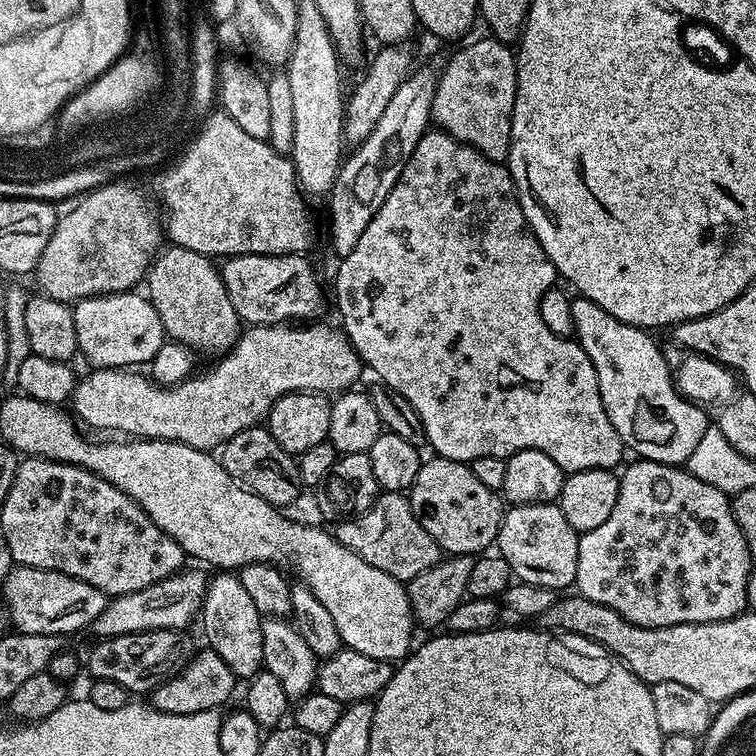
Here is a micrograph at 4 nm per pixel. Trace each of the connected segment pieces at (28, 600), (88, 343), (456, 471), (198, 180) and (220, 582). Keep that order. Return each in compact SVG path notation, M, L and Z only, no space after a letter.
M13 567L2 583L3 607L8 610L11 627L26 634L50 634L67 637L68 632L87 629L102 614L109 597L102 590L73 576L41 568Z
M129 290L126 292L111 292L101 296L91 296L85 300L75 301L76 333L78 334L78 352L82 357L92 363L93 369L98 368L131 368L151 365L154 354L162 350L166 342L166 333L162 326L162 318L158 310L149 302L147 295L139 291Z
M431 459L421 463L412 487L406 493L414 518L422 522L422 530L426 530L445 553L470 557L487 553L495 545L505 514L505 509L500 508L501 497L482 486L469 465L456 460Z
M223 110L216 113L204 124L204 129L196 136L196 141L188 148L188 153L177 162L173 168L168 168L160 176L160 196L164 199L163 211L166 213L166 236L175 247L189 248L198 254L209 258L227 258L230 256L245 256L246 254L262 254L263 256L295 256L307 253L307 248L312 244L312 216L304 205L305 197L296 183L295 169L287 155L276 152L270 147L267 139L259 140L251 137L234 122L234 118Z
M220 570L208 582L203 605L198 613L199 623L204 623L207 647L230 666L238 678L251 678L264 666L262 654L262 613L242 587L239 575L232 570Z

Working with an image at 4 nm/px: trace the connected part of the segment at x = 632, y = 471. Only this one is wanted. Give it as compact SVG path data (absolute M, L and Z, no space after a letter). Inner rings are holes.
M636 458L633 461L633 464L620 476L618 502L614 502L614 511L611 512L610 518L606 518L606 522L602 522L602 526L597 526L595 530L583 533L578 542L578 574L575 587L578 589L579 595L590 598L590 602L610 606L615 612L622 614L622 618L647 628L722 622L739 616L748 608L747 582L748 576L754 569L754 557L750 554L750 550L746 546L746 538L732 513L729 493L710 486L710 482L702 482L702 478L694 478L694 474L690 474L687 467L663 464L657 460L643 458Z

